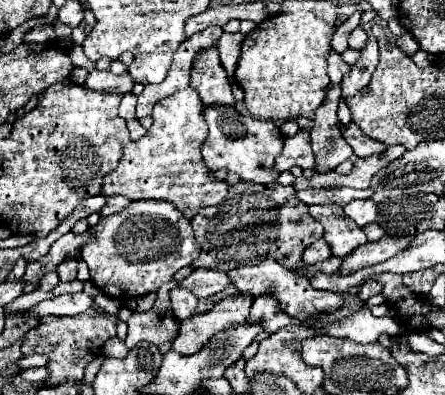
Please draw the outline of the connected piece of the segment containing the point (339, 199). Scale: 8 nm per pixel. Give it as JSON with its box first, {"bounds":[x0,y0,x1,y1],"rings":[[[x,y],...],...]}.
{"bounds":[296,187,372,205],"rings":[[[332,187],[332,189],[304,189],[296,191],[296,197],[302,199],[306,205],[348,205],[354,199],[368,199],[372,197],[370,189],[350,189],[350,187]]]}

